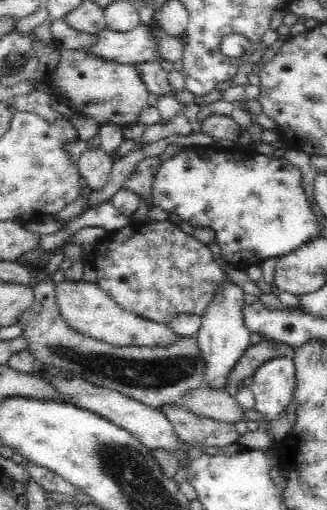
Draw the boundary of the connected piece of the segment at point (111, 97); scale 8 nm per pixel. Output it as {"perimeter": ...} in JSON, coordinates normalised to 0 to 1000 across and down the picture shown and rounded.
{"perimeter":[[[187,94],[183,120],[162,137],[135,163],[183,175],[199,196],[232,206],[239,222],[291,233],[309,247],[330,241],[379,249],[416,243],[428,218],[456,208],[459,184],[413,125],[318,118],[269,106],[257,94]]]}

